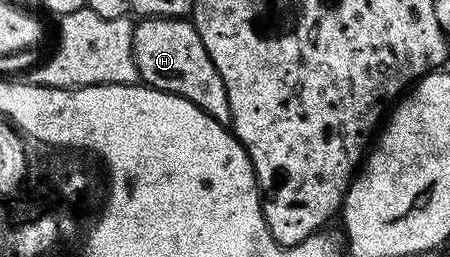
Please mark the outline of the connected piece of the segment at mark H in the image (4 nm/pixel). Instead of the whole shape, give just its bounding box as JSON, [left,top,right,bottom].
[132,17,231,124]

